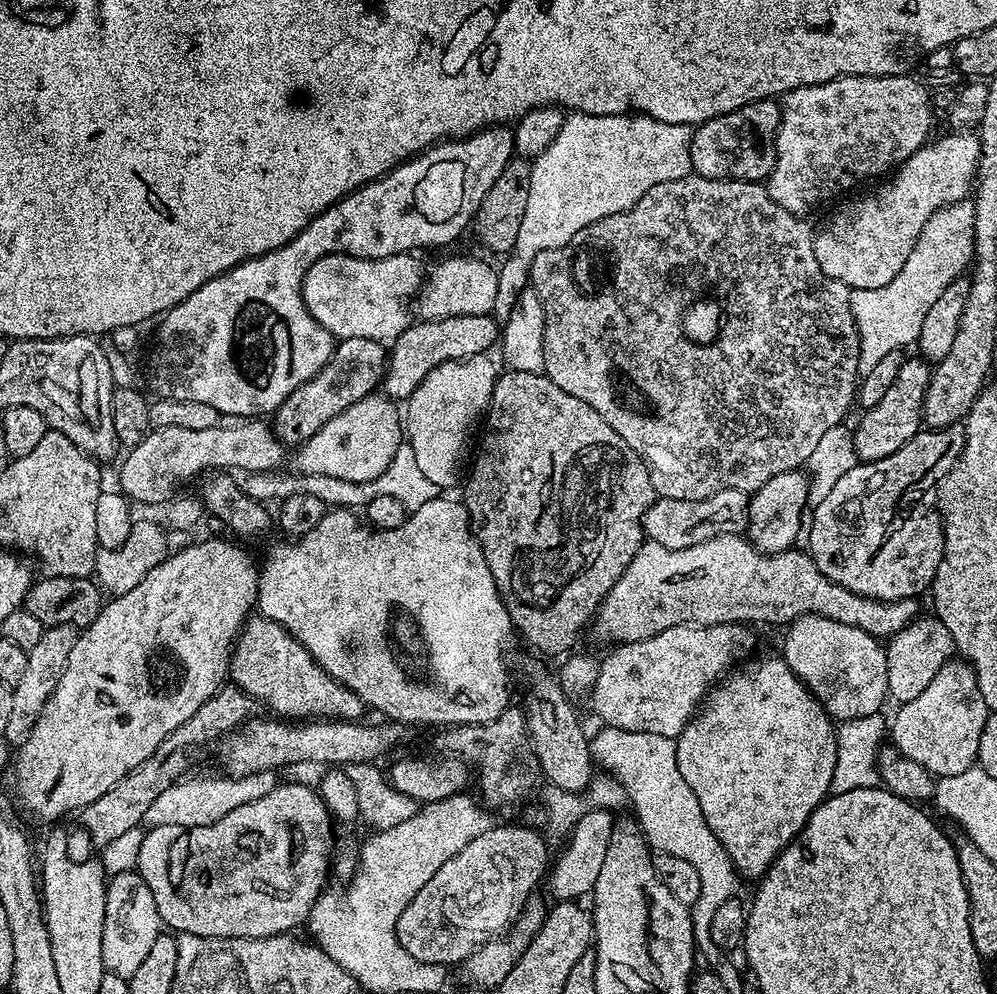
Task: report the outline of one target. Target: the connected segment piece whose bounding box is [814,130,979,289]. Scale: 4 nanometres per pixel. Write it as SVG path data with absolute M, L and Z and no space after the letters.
M971 131L948 134L941 140L933 139L919 148L914 155L891 173L892 184L884 184L849 204L844 204L824 224L821 232L815 233L818 266L830 278L840 280L854 288L881 288L889 284L906 266L916 245L918 234L926 221L946 204L969 199L976 179L976 159L979 156L979 142Z

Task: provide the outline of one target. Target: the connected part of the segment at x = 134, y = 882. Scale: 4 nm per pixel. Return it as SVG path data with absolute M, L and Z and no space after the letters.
M135 870L120 872L107 881L106 914L102 926L102 962L105 972L113 972L122 977L129 977L142 966L146 953L150 950L154 938L162 935L162 921L158 906L154 906L154 894L140 873Z

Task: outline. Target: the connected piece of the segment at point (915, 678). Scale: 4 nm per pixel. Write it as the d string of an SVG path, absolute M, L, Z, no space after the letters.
M935 614L917 615L905 628L898 630L887 641L886 678L888 679L888 695L900 704L910 702L930 686L934 674L942 668L946 661L953 659L954 645L950 638L950 630Z

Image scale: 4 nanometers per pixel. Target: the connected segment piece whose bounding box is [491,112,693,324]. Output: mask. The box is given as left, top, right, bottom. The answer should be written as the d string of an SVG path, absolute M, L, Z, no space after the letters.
M585 112L565 115L564 124L550 146L537 156L530 174L530 199L526 201L526 214L522 214L521 229L512 251L497 269L498 291L494 296L491 315L498 324L508 321L517 299L530 284L534 258L542 250L557 249L565 245L574 234L598 222L604 216L632 208L658 182L670 182L692 172L690 142L693 129L687 124L671 124L643 114L622 116L591 116Z

